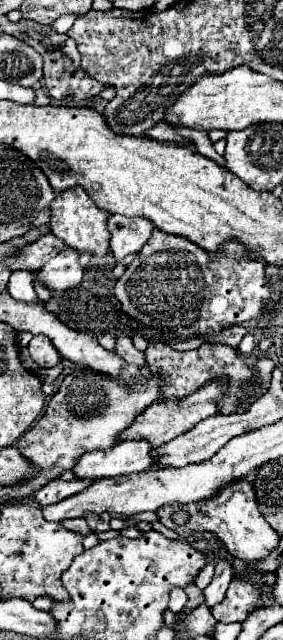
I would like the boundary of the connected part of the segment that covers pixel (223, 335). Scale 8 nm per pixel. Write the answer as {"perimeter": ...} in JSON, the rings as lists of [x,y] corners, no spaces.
{"perimeter":[[[231,325],[231,327],[223,329],[221,333],[211,335],[211,337],[207,337],[207,339],[209,339],[211,343],[227,343],[227,345],[231,345],[231,347],[237,347],[245,333],[247,333],[247,329],[245,329],[243,325]]]}

